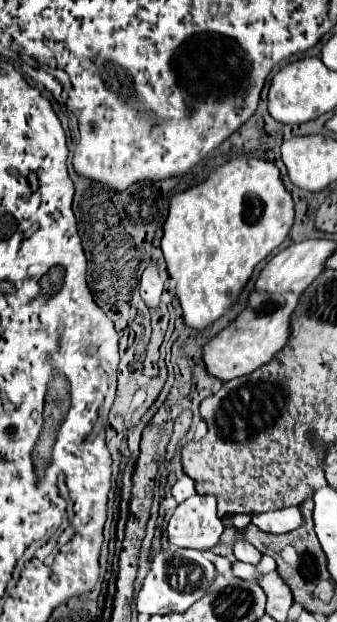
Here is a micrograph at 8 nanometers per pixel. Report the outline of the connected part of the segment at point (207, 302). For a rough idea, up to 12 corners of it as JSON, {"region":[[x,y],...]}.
{"region":[[229,159],[169,199],[185,325],[233,305],[289,235],[277,165]]}

